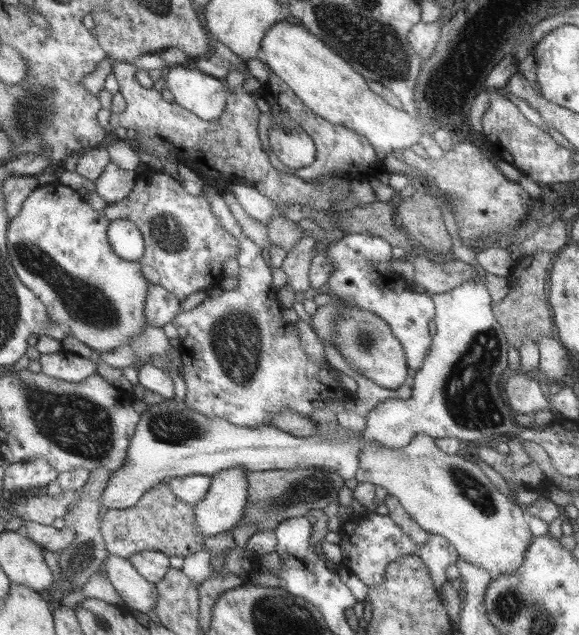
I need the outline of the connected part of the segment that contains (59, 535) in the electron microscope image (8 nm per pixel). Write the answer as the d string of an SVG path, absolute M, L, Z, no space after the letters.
M25 521L20 529L26 536L38 542L38 545L48 551L58 552L70 545L75 538L76 530L64 526L62 529L54 528L52 525L40 525L32 521Z

